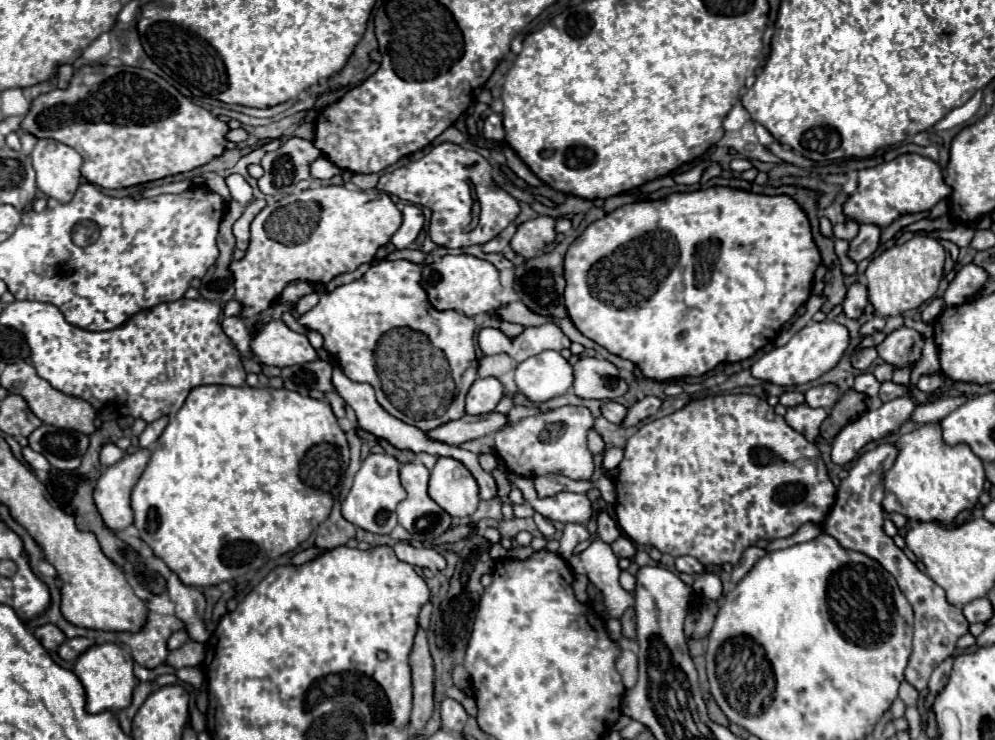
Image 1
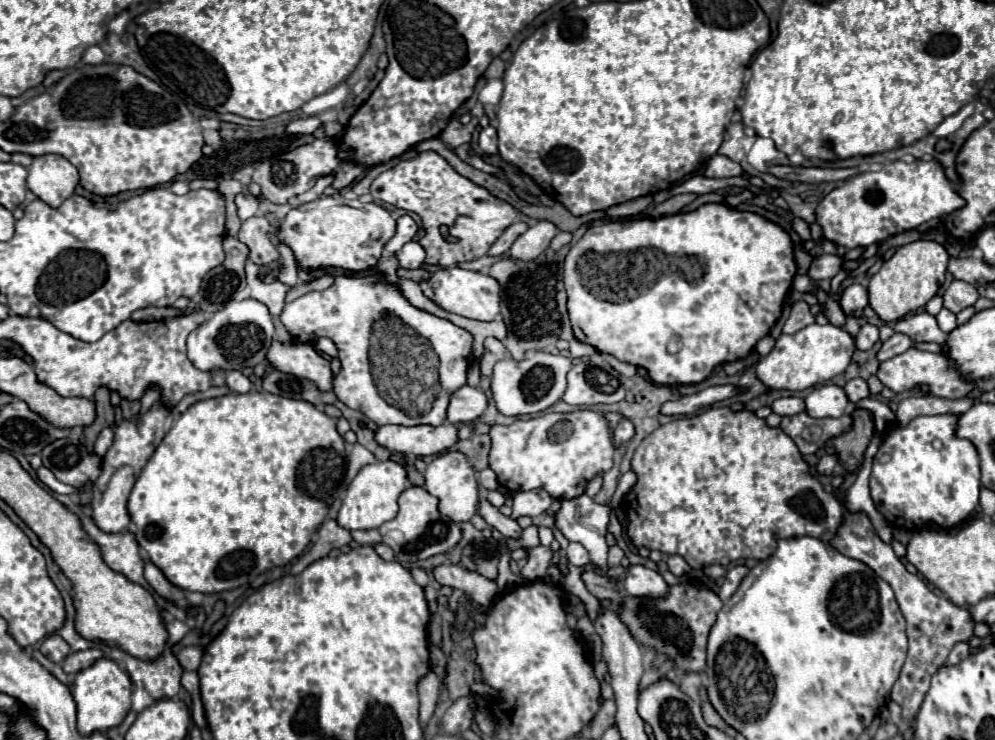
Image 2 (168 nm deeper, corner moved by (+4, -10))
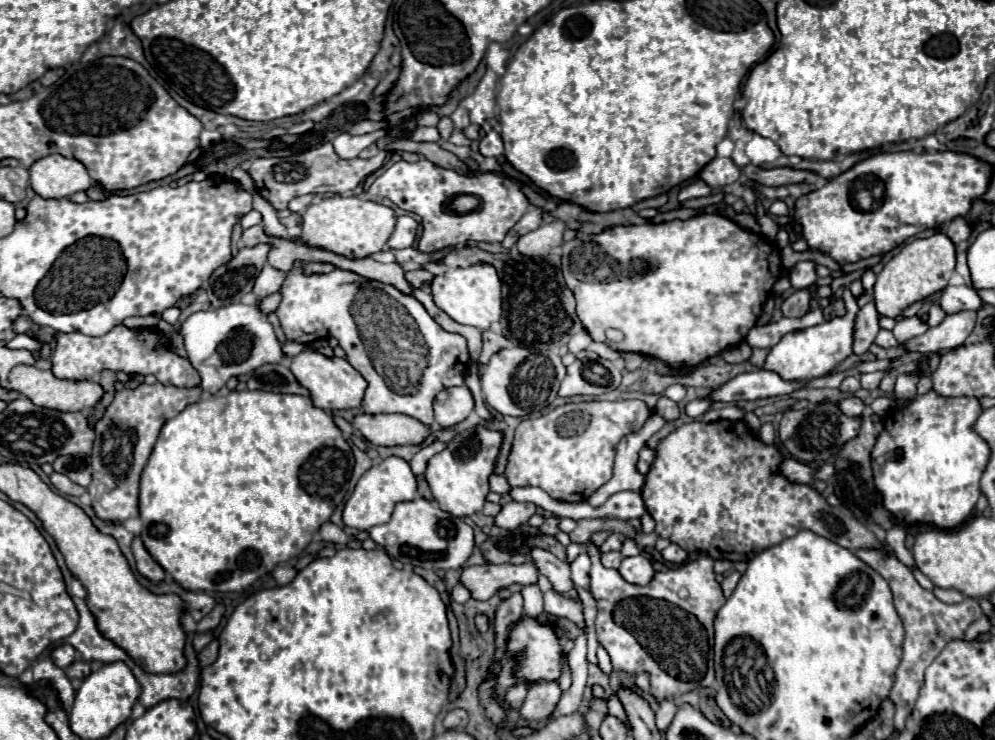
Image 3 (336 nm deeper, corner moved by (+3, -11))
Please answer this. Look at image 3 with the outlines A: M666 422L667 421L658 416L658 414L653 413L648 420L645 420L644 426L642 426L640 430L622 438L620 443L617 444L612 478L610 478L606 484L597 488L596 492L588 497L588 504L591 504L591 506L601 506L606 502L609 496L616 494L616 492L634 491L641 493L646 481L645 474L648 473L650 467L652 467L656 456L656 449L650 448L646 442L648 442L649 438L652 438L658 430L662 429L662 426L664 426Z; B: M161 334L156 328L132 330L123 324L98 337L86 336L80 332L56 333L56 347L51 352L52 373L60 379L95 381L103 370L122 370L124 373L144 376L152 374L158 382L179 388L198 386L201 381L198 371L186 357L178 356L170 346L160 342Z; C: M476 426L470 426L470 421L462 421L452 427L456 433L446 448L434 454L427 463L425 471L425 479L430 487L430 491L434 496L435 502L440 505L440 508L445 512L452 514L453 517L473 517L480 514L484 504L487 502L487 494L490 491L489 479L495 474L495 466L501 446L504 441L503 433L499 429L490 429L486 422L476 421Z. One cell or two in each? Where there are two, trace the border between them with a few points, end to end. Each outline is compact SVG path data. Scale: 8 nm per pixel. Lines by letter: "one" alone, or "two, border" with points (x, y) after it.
A: two, border (646, 443), (639, 450), (636, 462), (637, 469), (644, 474)
B: one
C: one

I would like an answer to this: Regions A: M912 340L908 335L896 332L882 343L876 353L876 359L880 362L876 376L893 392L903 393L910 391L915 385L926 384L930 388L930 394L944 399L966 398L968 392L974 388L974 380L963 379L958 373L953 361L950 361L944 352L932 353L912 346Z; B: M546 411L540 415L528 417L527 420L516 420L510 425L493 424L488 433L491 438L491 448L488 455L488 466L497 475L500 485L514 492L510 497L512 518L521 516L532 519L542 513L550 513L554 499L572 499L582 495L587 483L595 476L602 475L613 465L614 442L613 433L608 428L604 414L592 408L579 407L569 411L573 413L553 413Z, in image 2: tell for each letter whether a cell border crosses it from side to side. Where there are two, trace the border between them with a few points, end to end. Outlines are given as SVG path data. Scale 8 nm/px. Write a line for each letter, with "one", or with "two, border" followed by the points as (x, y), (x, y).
A: two, border (911, 346), (895, 354), (880, 362)
B: two, border (514, 492), (542, 488), (554, 498)

